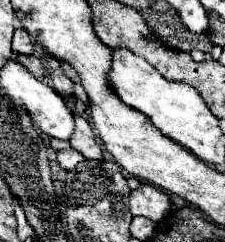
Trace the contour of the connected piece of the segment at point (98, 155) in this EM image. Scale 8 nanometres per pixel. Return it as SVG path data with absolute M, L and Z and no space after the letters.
M76 117L76 131L70 139L72 147L76 151L80 151L86 159L96 159L96 161L104 161L104 149L102 145L98 143L98 137L96 137L96 131L92 129L92 125L82 119L82 117Z

